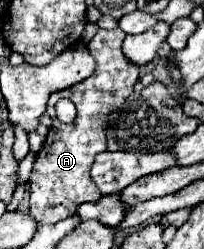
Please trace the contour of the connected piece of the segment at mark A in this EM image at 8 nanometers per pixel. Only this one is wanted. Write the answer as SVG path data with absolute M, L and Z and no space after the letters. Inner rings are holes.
M99 29L99 33L87 43L89 53L97 59L97 71L93 77L65 89L57 91L47 101L47 113L53 119L53 127L47 133L47 139L43 143L43 149L37 153L37 161L31 173L29 189L31 189L31 217L39 225L53 225L59 219L71 217L73 211L87 201L99 201L103 195L97 189L97 185L91 179L91 165L95 161L95 155L105 151L105 119L111 113L111 109L117 109L125 103L125 99L133 93L133 85L139 79L139 67L133 67L127 63L127 59L121 55L121 43L125 39L125 33L121 29L105 31ZM59 99L71 99L77 107L77 117L73 123L61 123L55 117L55 103Z

